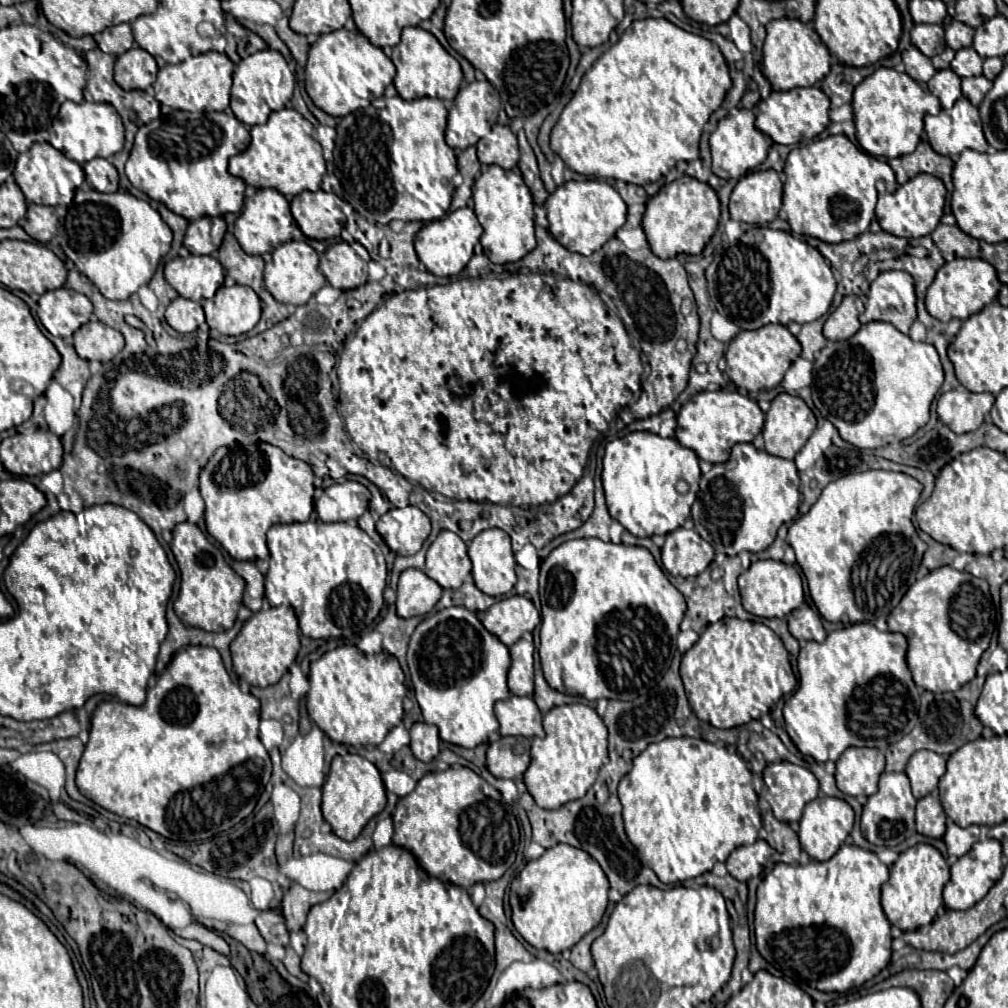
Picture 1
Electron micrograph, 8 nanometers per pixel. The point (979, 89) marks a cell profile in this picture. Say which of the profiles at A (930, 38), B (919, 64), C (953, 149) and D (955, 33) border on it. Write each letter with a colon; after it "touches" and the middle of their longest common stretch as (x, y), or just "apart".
A: apart
B: apart
C: touches (969, 101)
D: apart

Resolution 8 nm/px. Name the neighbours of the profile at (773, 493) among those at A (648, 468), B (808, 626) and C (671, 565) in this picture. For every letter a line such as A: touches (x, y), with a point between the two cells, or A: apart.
A: touches (695, 495)
B: apart
C: touches (705, 540)

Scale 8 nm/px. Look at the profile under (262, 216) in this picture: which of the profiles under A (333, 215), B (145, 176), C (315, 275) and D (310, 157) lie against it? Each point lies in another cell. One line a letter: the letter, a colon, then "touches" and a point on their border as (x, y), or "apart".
A: touches (291, 212)
B: touches (242, 206)
C: touches (279, 245)
D: touches (275, 190)

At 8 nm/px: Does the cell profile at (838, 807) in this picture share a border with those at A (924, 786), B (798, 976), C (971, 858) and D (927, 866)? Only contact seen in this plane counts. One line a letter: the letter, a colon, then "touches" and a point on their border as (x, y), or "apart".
A: apart
B: touches (831, 857)
C: apart
D: apart

